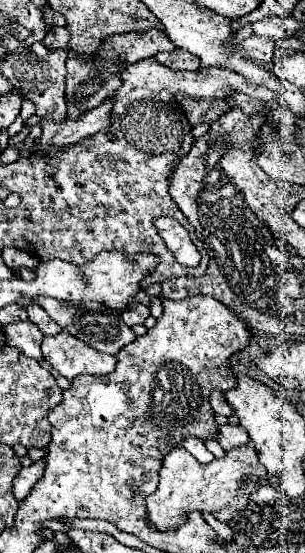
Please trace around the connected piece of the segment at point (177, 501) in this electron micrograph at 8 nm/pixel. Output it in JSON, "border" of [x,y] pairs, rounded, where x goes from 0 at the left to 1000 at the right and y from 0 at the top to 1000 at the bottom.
{"border":[[[826,803],[761,810],[734,828],[695,832],[689,839],[649,839],[616,814],[584,807],[538,828],[518,882],[479,901],[485,944],[505,958],[538,962],[590,951],[603,944],[603,929],[623,922],[689,926],[715,940],[748,944],[761,929],[780,929],[780,922],[820,908],[820,890],[859,875],[872,875],[872,850],[859,839],[846,839],[846,817]]]}

